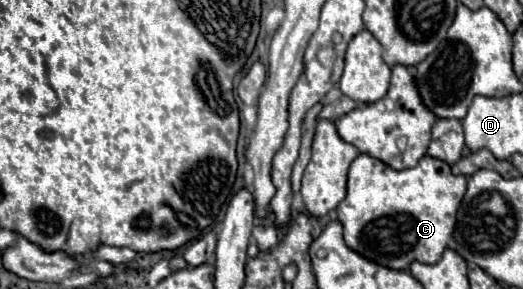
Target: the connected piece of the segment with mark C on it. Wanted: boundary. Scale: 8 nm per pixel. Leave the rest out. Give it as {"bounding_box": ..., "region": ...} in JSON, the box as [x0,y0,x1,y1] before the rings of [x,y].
{"bounding_box":[335,154,465,270],"region":[[[359,154],[349,168],[347,196],[335,208],[347,246],[393,270],[407,270],[413,258],[435,264],[453,236],[465,184],[465,176],[455,176],[449,164],[431,156],[423,156],[415,168],[393,170],[377,158]]]}

